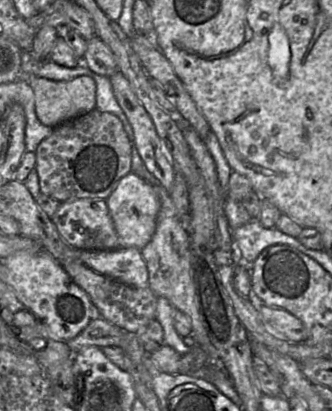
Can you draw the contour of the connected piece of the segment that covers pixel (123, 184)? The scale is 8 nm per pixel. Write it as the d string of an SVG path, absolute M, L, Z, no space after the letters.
M130 172L119 180L106 202L118 236L119 248L143 249L155 233L160 209L159 197L153 184Z

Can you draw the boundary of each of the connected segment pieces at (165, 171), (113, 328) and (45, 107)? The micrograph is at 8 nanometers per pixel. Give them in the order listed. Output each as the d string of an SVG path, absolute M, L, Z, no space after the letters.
M119 70L110 76L109 80L112 85L115 98L132 127L139 156L141 157L146 169L157 179L158 183L169 192L173 185L176 171L163 147L163 143L157 134L150 115L136 98L128 80Z
M95 316L81 333L73 339L64 342L74 353L89 346L99 348L118 346L124 348L123 331L126 330L101 317Z
M24 76L33 89L39 121L52 128L96 109L96 87L92 78L80 76L69 81Z

